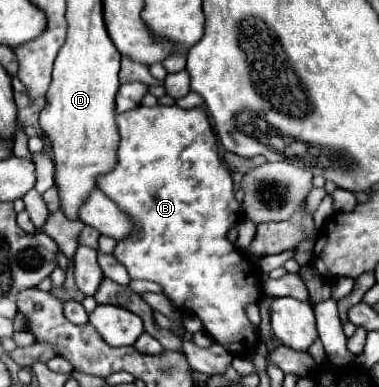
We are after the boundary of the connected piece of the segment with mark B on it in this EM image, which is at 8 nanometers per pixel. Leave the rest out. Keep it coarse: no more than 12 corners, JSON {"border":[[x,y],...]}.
{"border":[[203,108],[117,114],[113,256],[231,354],[255,264]]}

